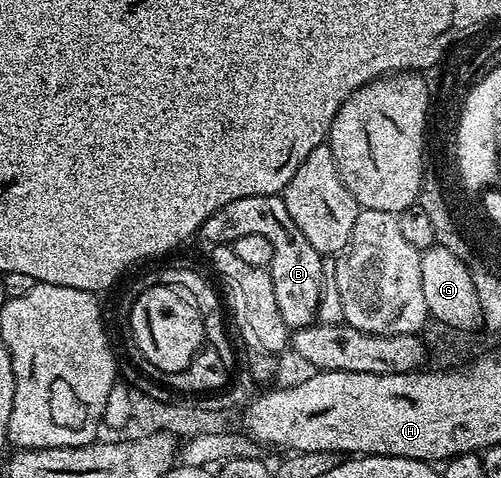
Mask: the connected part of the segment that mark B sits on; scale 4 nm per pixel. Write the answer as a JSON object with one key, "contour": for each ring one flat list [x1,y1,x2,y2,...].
{"contour":[[283,195,251,196,238,198,222,206,200,227,199,235,215,241,216,232,225,232,225,237,235,238,242,234,262,234,270,242,272,257,268,273,274,282,274,298,278,302,278,311,282,313,282,322,290,330,305,328,308,324,317,323,318,302,322,290,322,262,321,256,310,241,298,230,294,218,286,211,286,202]]}

